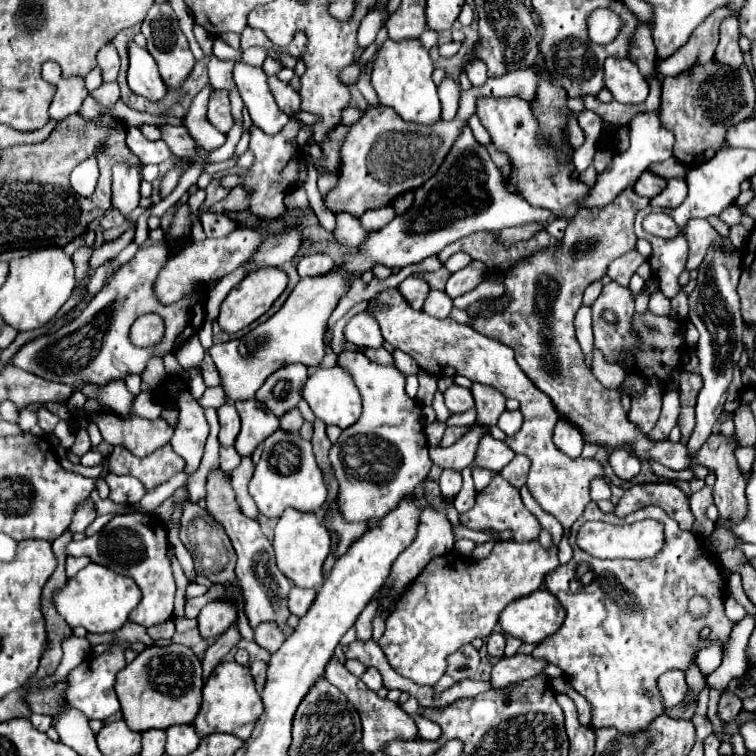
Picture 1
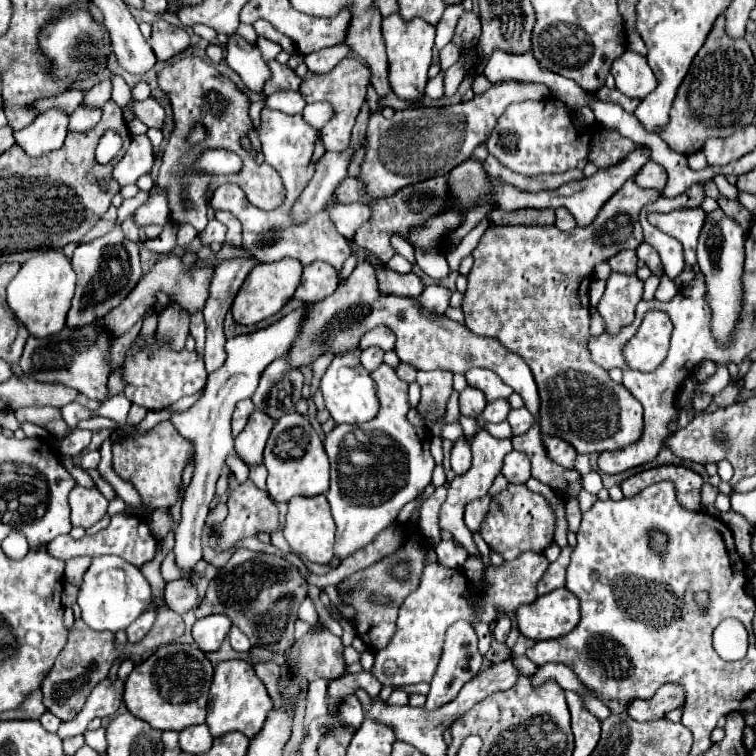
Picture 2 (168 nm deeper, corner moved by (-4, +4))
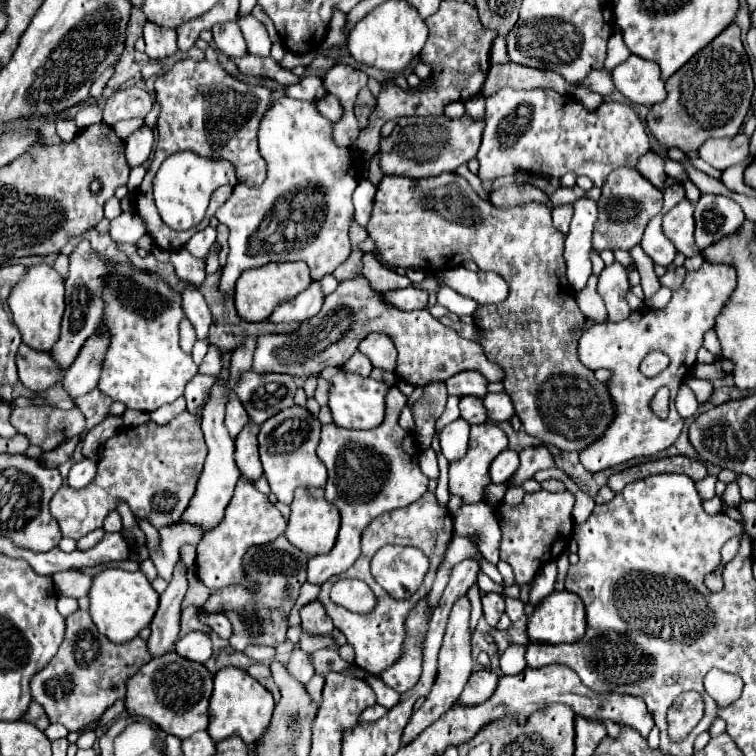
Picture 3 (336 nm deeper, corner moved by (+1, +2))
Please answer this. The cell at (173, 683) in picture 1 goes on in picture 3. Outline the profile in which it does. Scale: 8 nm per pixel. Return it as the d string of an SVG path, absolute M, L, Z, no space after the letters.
M168 651L140 667L126 685L126 711L130 717L144 717L162 731L186 739L208 727L208 699L212 693L212 673L196 661L182 659L176 651Z

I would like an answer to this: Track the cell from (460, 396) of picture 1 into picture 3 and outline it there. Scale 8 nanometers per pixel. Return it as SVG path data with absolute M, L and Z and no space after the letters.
M462 397L460 399L460 417L466 419L470 425L484 423L486 421L486 409L482 405L482 399L478 399L478 397Z

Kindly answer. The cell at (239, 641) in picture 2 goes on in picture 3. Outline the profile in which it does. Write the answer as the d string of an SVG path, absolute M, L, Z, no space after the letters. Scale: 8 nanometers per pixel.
M198 609L198 613L200 613L200 619L202 619L212 631L216 631L222 639L230 639L230 637L232 637L232 625L230 625L230 621L228 621L222 613L206 615L206 617L204 617L202 609Z

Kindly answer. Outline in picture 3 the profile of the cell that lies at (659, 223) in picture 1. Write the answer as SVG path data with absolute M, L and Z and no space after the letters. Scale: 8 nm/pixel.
M684 199L672 211L664 215L664 223L662 223L664 235L686 257L692 257L698 253L696 243L694 243L694 217L692 215L694 215L694 205Z

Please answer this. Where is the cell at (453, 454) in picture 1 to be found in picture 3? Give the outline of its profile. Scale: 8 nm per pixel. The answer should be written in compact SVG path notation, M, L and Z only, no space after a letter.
M488 393L484 407L488 409L488 415L492 415L494 423L508 421L514 415L514 405L506 393Z

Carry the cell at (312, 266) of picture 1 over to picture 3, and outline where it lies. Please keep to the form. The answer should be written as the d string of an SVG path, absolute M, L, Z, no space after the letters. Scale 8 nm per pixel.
M312 281L308 289L304 289L298 297L290 299L288 303L282 303L268 319L274 323L302 323L310 317L314 317L324 305L324 293L318 281Z

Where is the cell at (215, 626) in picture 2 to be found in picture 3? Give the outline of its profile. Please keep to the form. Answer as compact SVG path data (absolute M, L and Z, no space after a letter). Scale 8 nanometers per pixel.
M192 631L192 633L184 635L176 643L176 653L182 655L182 657L186 657L186 659L190 659L190 661L204 663L212 655L210 635L204 633L204 631Z

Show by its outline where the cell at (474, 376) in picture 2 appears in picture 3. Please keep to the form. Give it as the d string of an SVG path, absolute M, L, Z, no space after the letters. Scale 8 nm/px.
M462 371L454 377L450 377L446 381L446 387L448 387L450 395L458 395L458 397L472 395L472 397L484 399L488 393L488 379L476 371Z

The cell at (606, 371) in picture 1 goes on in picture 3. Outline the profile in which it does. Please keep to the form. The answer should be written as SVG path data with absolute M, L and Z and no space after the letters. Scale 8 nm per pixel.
M592 275L586 283L586 287L582 291L578 291L578 305L580 305L580 311L588 317L588 319L594 319L596 323L604 323L608 317L606 317L606 307L600 299L600 295L596 293L596 283L598 283L598 277Z

